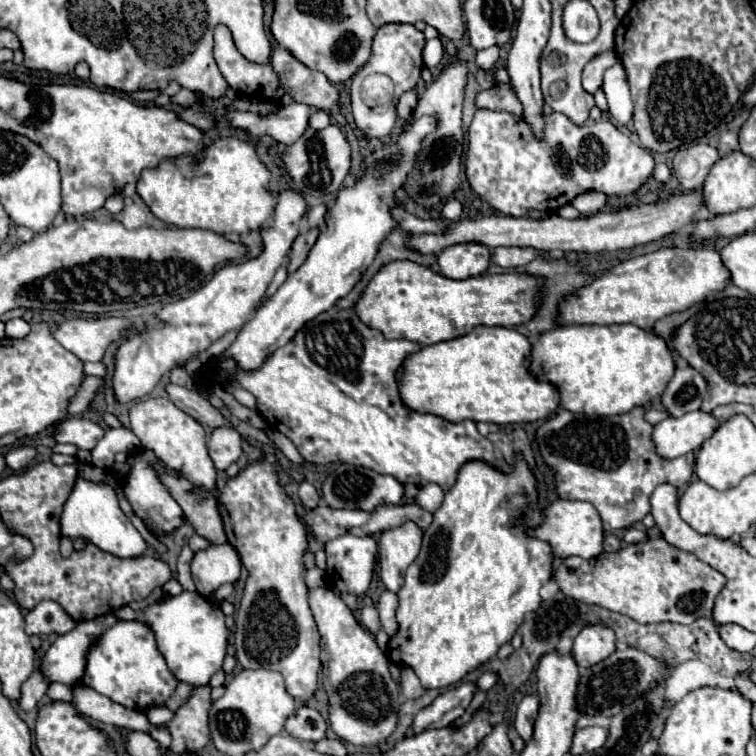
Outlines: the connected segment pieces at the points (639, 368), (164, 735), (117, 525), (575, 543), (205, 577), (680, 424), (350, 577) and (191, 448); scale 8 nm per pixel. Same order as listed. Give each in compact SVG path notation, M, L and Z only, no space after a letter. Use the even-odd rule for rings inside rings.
M559 325L533 341L531 371L561 391L563 409L619 415L659 397L675 373L675 359L663 337L635 325Z
M79 685L79 687L73 689L73 705L83 715L87 715L95 721L135 731L147 731L163 747L171 745L171 735L169 735L167 727L151 725L143 711L131 711L131 709L119 705L119 703L113 703L109 697L95 693L95 689L91 689L87 685Z
M77 479L61 515L61 533L67 537L83 537L89 543L95 543L103 551L117 557L139 557L145 553L147 543L141 533L131 525L125 513L119 507L117 495L109 485L91 483L85 479Z
M555 501L547 511L543 511L545 521L533 531L529 529L529 535L539 537L547 541L553 547L553 553L559 557L583 557L591 559L603 553L603 527L601 527L601 517L599 511L589 503L589 501Z
M229 543L199 551L191 561L193 581L203 597L209 597L223 583L235 583L239 579L239 573L241 559Z
M691 411L683 417L667 417L653 425L651 439L655 441L655 453L663 459L675 459L685 453L697 451L705 439L713 435L719 421L703 411Z
M341 535L325 545L327 579L337 593L363 597L371 585L377 543L373 537Z
M157 397L149 399L147 403L135 403L131 407L131 429L139 437L141 445L151 449L167 467L183 473L183 477L205 491L211 491L215 487L217 471L207 451L205 429L191 415L183 413L171 399Z

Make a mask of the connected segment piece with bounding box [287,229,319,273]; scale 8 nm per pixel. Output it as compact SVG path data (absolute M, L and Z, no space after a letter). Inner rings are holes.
M309 229L307 233L299 235L291 247L291 253L289 253L289 263L287 263L287 273L293 273L301 267L301 263L307 259L307 253L311 251L313 243L317 241L317 235L319 235L319 229Z

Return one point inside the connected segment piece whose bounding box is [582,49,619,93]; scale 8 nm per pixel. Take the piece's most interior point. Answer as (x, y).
(592, 76)

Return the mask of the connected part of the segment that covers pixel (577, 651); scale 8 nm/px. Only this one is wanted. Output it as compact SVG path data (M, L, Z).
M587 625L577 637L571 649L575 661L581 667L597 665L615 651L615 631L607 625Z

